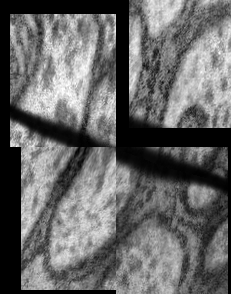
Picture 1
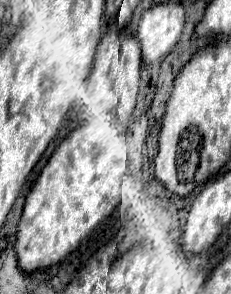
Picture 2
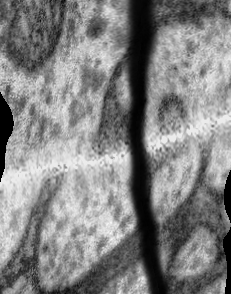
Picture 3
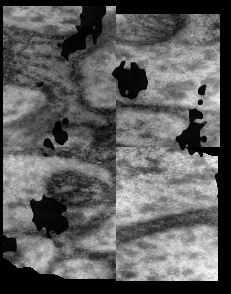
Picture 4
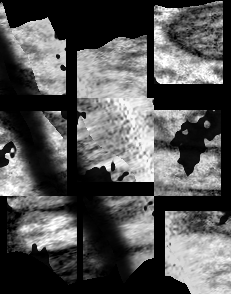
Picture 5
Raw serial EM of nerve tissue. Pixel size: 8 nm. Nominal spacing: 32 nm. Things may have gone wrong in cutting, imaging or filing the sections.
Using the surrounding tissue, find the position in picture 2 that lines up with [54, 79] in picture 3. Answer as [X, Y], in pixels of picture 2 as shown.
[19, 56]

